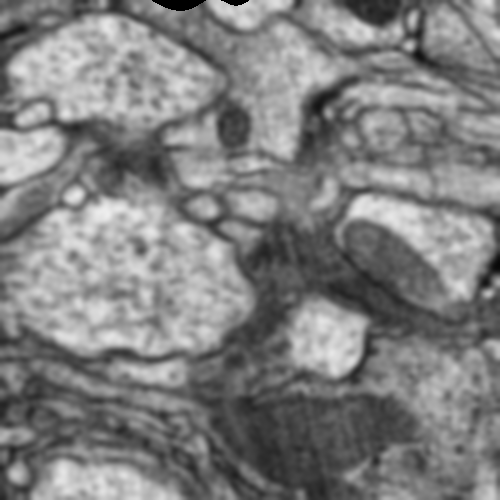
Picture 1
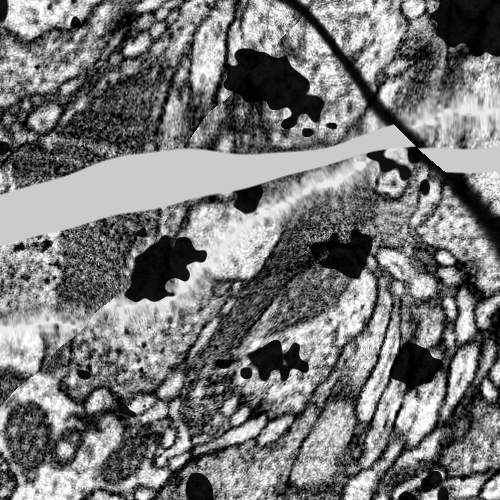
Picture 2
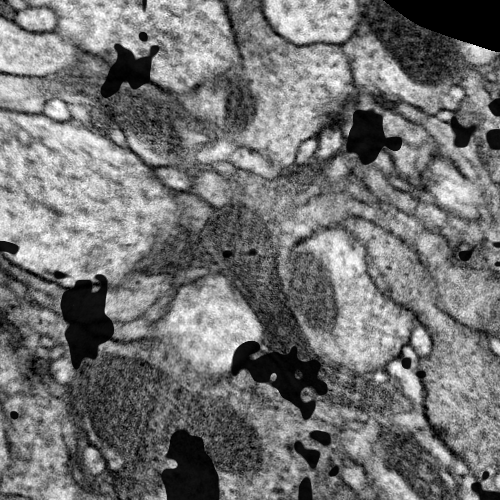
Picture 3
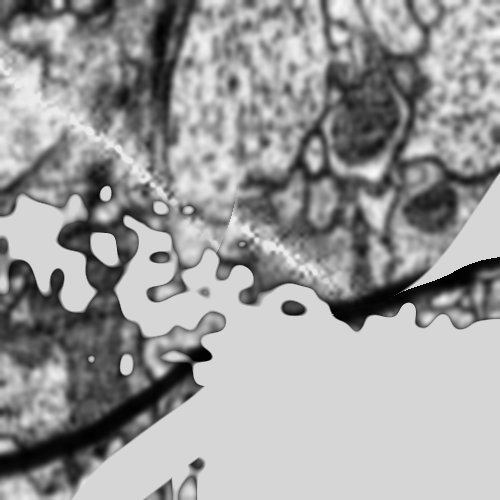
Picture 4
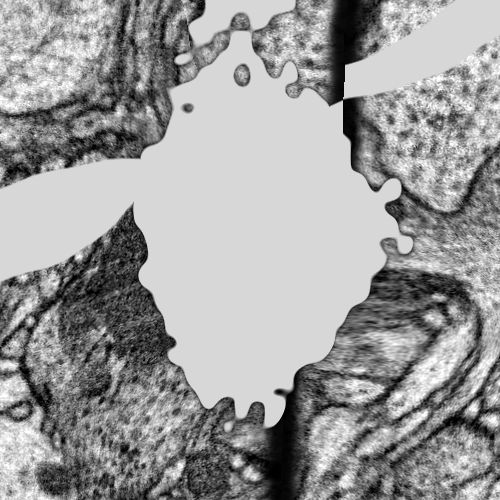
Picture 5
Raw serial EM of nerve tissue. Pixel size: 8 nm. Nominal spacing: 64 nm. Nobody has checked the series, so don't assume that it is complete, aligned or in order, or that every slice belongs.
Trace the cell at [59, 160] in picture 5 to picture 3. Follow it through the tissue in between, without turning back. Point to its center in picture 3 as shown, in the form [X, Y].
[95, 463]

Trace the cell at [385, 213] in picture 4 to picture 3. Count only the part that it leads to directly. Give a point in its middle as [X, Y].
[220, 148]

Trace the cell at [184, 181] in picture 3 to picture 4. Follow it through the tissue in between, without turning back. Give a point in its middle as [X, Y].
[314, 158]

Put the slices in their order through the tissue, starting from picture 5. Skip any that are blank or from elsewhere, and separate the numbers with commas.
5, 1, 2, 3, 4

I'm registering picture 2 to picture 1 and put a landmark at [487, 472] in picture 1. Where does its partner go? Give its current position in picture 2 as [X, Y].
[24, 357]

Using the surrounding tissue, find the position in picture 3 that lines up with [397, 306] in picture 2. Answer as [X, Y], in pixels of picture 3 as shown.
[351, 204]

